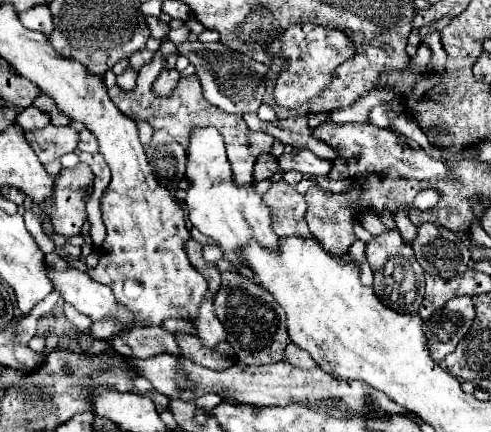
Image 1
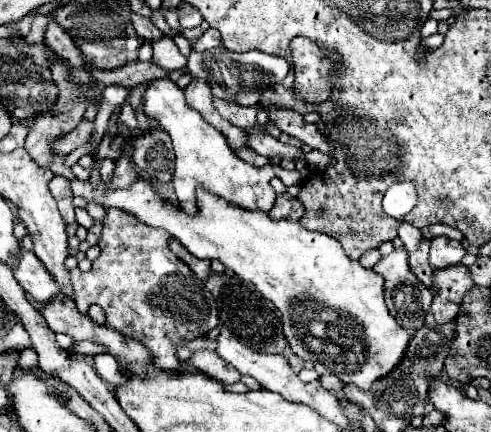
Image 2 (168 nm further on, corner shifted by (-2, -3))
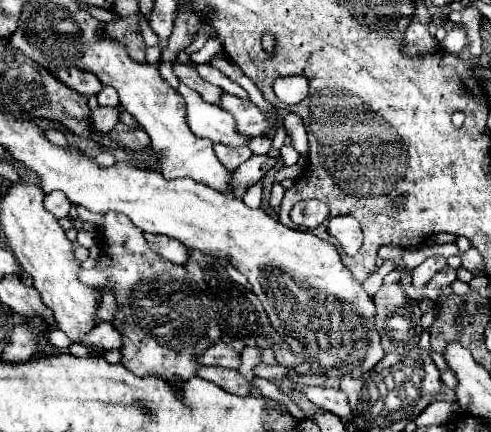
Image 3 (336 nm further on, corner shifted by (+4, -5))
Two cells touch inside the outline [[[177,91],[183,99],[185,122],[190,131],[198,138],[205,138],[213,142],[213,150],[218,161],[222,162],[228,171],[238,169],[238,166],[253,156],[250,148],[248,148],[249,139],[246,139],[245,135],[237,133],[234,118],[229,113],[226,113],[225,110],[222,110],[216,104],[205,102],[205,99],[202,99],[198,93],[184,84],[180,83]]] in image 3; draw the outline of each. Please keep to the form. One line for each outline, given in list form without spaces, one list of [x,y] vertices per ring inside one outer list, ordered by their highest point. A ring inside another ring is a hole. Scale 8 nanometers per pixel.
[[[181,84],[177,91],[183,99],[185,122],[198,138],[225,146],[246,146],[249,139],[235,129],[234,118],[216,104],[205,102],[198,93]]]
[[[213,143],[213,150],[214,153],[216,153],[218,161],[222,162],[223,166],[225,166],[228,171],[238,169],[238,166],[253,156],[248,147],[248,145],[233,147]]]

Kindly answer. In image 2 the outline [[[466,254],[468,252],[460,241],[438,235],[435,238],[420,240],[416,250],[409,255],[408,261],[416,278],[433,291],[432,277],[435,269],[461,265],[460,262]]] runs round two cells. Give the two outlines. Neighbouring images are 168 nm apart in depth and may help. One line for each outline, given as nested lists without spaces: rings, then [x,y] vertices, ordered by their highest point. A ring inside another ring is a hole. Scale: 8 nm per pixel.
[[[442,235],[429,239],[429,263],[432,269],[446,269],[461,265],[462,258],[468,254],[460,241]]]
[[[429,238],[420,240],[420,244],[418,244],[416,250],[409,255],[408,261],[410,270],[414,272],[416,278],[419,278],[422,284],[425,284],[430,291],[433,291],[432,277],[435,269],[430,267],[429,245]]]

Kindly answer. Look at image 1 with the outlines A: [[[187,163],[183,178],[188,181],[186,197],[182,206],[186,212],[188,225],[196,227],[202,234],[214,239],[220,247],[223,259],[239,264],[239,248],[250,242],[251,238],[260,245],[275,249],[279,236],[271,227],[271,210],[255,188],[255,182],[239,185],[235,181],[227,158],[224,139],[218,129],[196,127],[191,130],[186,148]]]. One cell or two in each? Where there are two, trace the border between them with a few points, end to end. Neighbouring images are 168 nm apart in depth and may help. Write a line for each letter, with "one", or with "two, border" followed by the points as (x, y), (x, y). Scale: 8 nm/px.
A: one

